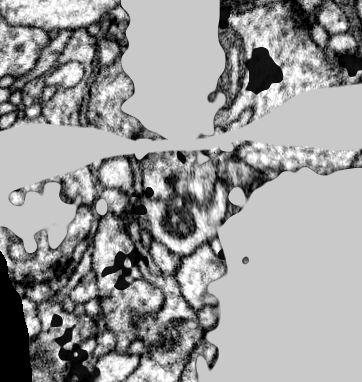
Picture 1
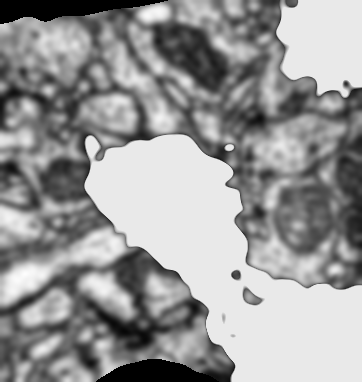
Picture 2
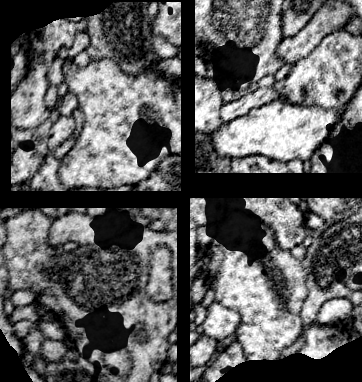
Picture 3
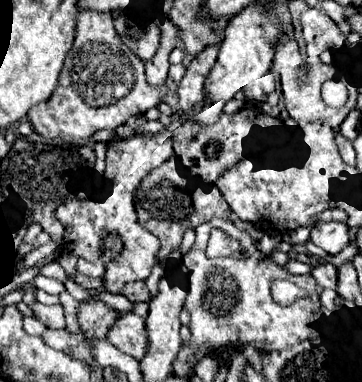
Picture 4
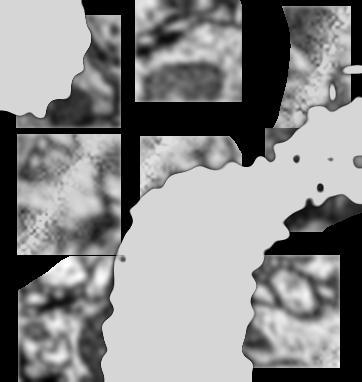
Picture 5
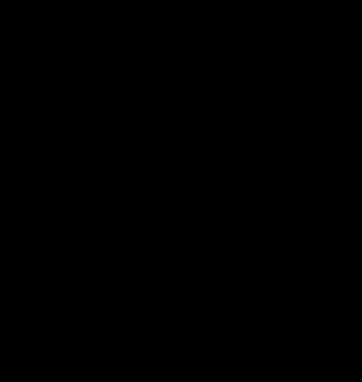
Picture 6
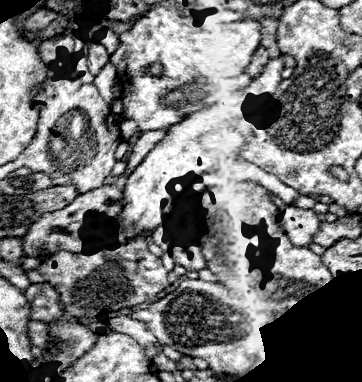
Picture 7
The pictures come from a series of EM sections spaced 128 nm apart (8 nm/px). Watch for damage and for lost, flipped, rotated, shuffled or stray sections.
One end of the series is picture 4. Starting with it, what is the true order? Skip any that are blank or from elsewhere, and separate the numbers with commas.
4, 3, 7, 5, 2, 1

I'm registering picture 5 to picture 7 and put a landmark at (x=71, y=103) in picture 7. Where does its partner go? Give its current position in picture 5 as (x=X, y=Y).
(x=228, y=56)

